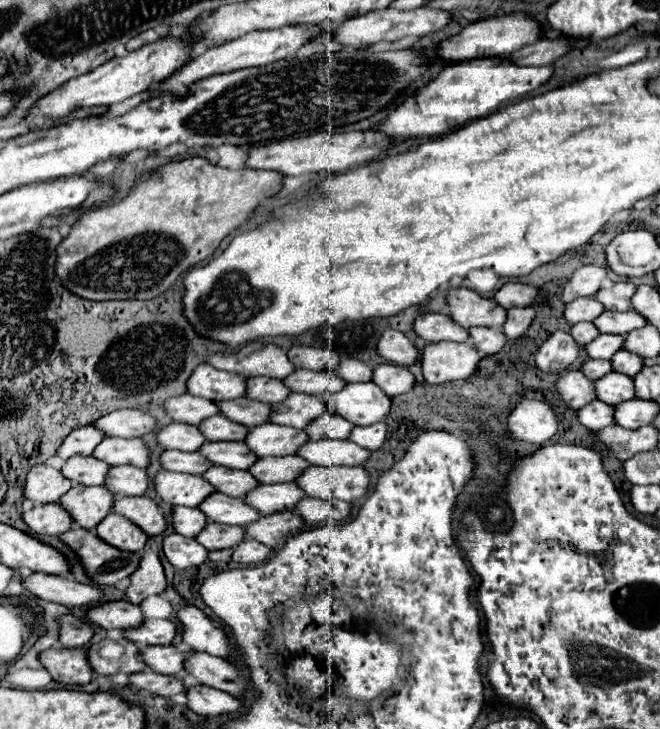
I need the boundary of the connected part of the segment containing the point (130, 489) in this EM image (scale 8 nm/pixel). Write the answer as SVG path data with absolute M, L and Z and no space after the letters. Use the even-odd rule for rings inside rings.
M120 465L120 467L110 467L108 477L104 479L104 487L108 487L114 497L132 497L132 495L142 495L148 487L148 475L144 469L132 467L132 465Z

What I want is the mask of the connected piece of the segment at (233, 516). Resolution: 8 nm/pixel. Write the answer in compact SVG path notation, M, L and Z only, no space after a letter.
M212 493L198 505L198 509L204 511L208 521L224 525L248 525L260 517L260 513L248 507L242 499L228 497L224 493Z

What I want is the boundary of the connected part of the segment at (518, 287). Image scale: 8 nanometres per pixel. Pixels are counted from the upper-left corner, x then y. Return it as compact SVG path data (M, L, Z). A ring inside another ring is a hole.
M506 283L502 289L496 291L494 299L504 309L510 309L510 307L528 307L528 305L532 305L536 295L538 295L538 289L532 287L532 285Z

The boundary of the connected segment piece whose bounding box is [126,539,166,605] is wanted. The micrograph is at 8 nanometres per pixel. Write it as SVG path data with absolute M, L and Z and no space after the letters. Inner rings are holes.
M148 539L142 559L136 571L130 575L130 585L126 589L126 597L130 603L138 605L150 595L160 595L166 589L166 577L158 555L152 551L152 541Z

